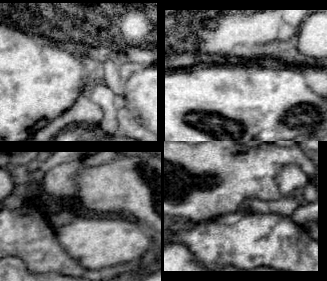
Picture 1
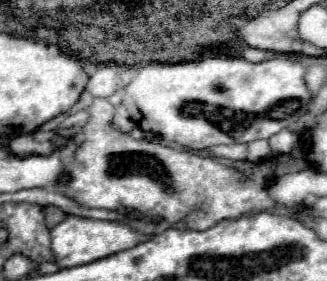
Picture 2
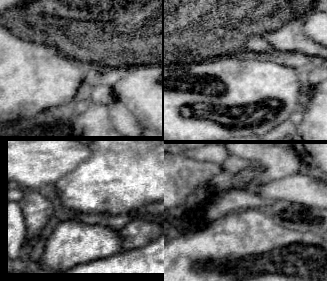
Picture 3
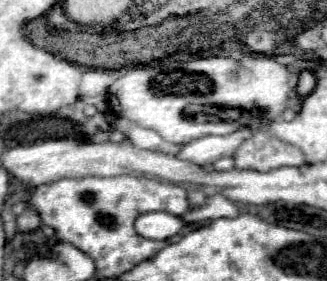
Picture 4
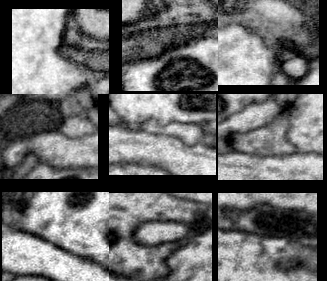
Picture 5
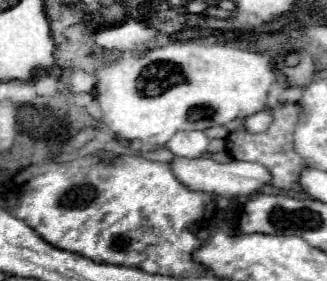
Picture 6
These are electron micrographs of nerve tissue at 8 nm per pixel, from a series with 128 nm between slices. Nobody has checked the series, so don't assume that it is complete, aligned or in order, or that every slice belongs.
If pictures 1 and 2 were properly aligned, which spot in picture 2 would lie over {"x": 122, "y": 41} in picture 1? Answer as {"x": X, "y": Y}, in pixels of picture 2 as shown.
{"x": 129, "y": 39}

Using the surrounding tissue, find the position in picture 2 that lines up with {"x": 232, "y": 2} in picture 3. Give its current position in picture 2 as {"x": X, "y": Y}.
{"x": 232, "y": 3}

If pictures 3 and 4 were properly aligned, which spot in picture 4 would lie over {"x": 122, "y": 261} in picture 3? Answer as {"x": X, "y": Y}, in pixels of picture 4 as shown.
{"x": 114, "y": 270}

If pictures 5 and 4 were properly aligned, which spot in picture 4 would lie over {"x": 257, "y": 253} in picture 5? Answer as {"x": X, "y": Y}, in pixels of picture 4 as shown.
{"x": 267, "y": 248}

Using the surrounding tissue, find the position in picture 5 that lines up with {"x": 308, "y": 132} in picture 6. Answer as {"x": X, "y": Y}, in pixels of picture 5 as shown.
{"x": 304, "y": 124}

